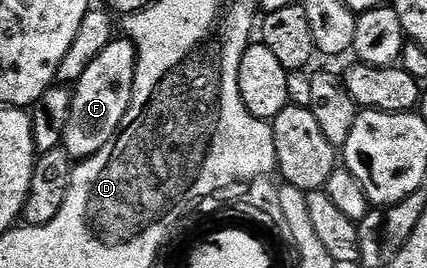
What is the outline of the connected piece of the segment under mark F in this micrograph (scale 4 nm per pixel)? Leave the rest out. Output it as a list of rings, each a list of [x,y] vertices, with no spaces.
[[[114,39],[105,47],[72,89],[70,123],[66,123],[62,145],[73,159],[92,157],[102,151],[102,147],[114,140],[125,124],[124,116],[132,102],[137,55],[136,45],[131,40],[120,40]]]

